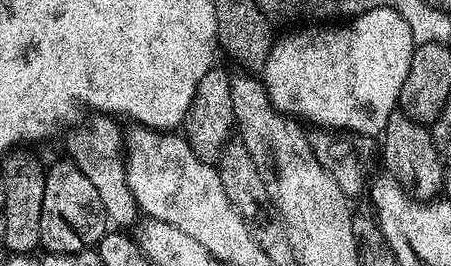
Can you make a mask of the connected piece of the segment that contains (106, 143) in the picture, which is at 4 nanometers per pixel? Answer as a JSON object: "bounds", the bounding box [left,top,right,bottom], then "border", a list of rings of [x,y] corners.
{"bounds":[68,118,139,229],"border":[[[102,118],[101,127],[97,127],[94,131],[77,131],[81,129],[73,129],[68,132],[69,135],[69,155],[68,158],[73,164],[81,170],[83,177],[87,177],[87,181],[91,181],[91,185],[95,185],[96,191],[99,192],[99,201],[103,201],[103,209],[105,210],[105,218],[114,228],[129,229],[129,226],[136,221],[139,216],[139,208],[135,197],[131,191],[131,185],[127,179],[125,172],[125,140],[126,136],[121,135],[121,131],[117,128],[118,123],[114,118]]]}

